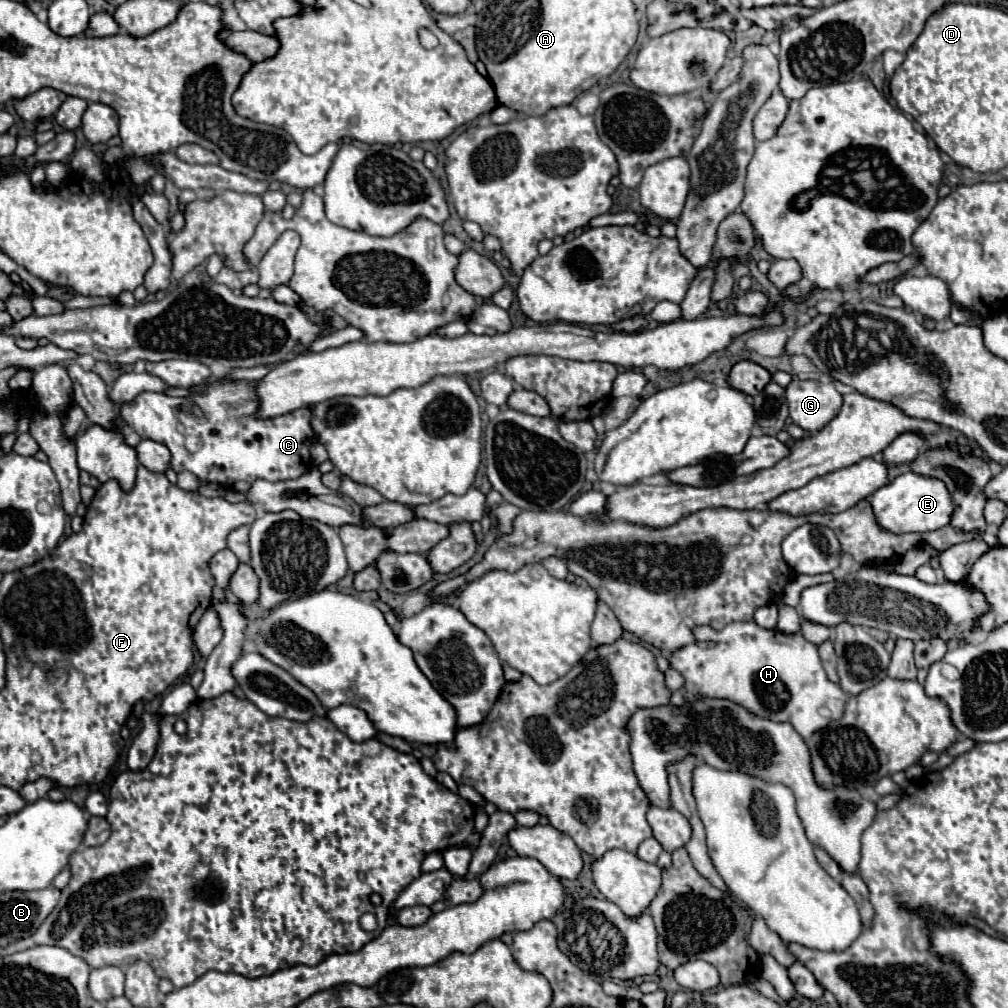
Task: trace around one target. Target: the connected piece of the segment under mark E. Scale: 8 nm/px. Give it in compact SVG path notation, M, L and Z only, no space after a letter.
M906 472L894 478L888 486L878 488L870 498L870 506L878 526L892 534L940 530L950 522L950 516L954 512L946 486L934 478L926 478L914 472Z

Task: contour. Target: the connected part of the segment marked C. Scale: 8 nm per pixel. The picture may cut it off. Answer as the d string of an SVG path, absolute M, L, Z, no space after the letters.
M214 382L204 396L188 398L170 398L166 394L142 392L132 402L120 406L120 414L130 428L134 428L140 438L150 438L168 446L172 460L170 466L176 472L188 470L196 474L202 482L220 482L230 490L246 492L250 482L256 478L276 482L298 478L308 470L310 464L310 444L314 444L314 432L310 428L310 410L294 410L294 414L286 414L286 418L270 418L270 422L258 422L254 418L254 398L250 398L250 390L246 390L246 382Z

